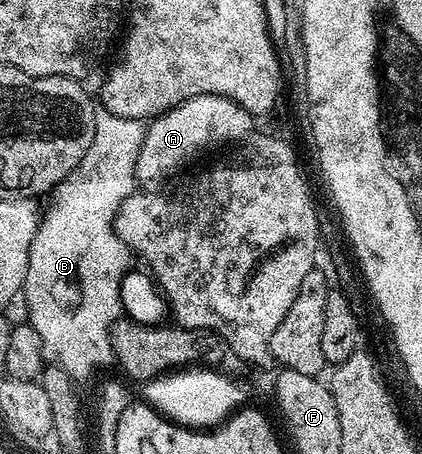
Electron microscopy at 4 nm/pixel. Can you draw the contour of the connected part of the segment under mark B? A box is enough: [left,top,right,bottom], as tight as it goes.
[21,111,145,382]

